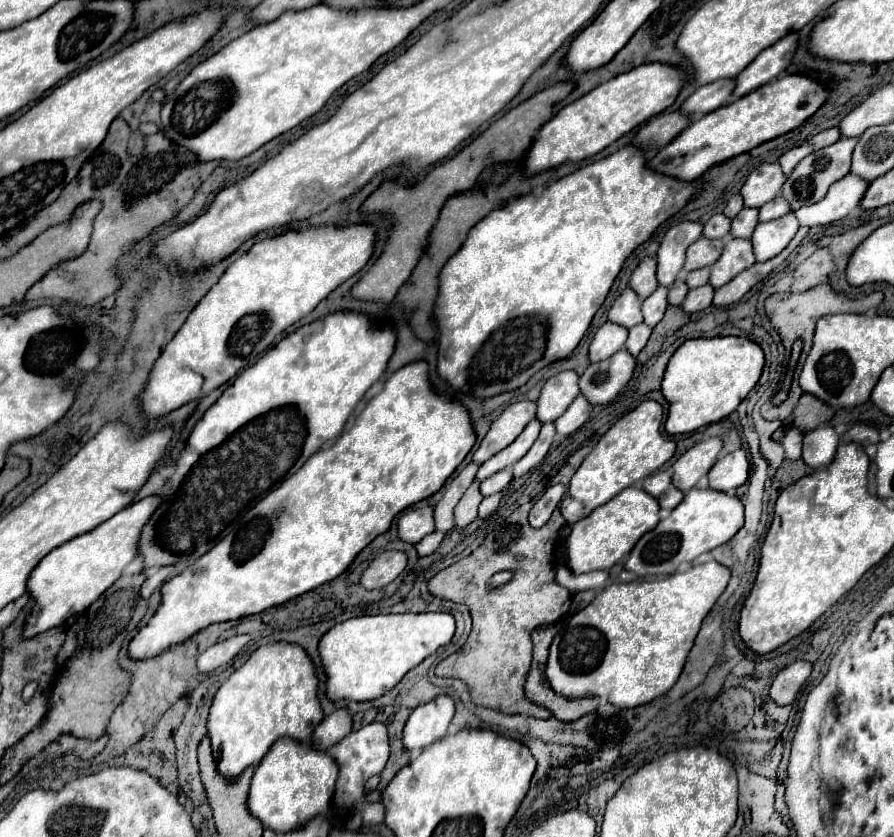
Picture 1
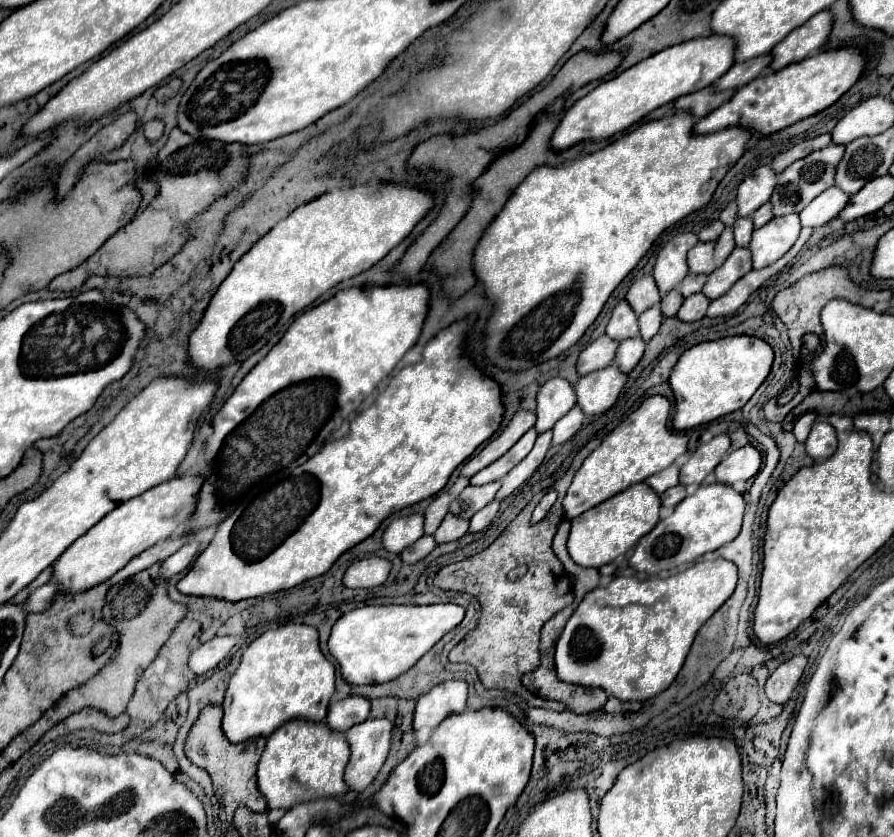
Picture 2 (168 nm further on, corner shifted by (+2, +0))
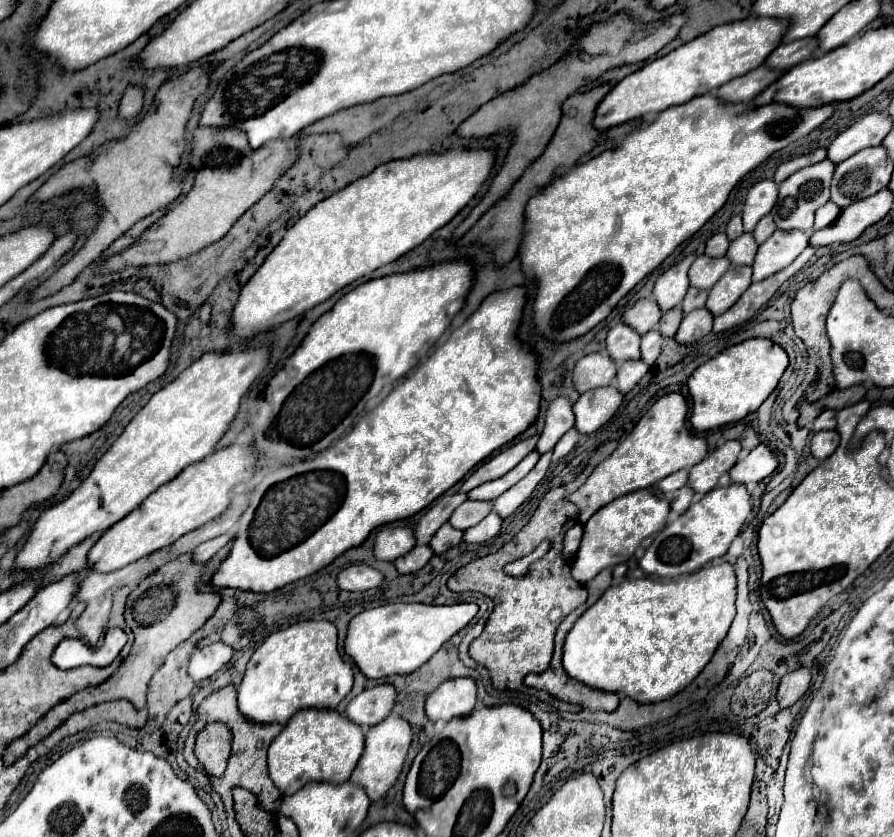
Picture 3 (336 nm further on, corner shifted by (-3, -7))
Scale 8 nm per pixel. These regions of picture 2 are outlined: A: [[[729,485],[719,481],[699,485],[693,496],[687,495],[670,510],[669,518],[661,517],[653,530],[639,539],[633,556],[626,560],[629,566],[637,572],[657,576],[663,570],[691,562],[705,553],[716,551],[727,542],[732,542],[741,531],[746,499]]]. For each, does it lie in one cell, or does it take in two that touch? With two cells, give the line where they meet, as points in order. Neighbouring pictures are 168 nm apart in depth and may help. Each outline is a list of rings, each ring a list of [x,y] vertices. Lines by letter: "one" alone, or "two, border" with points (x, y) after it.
A: one

